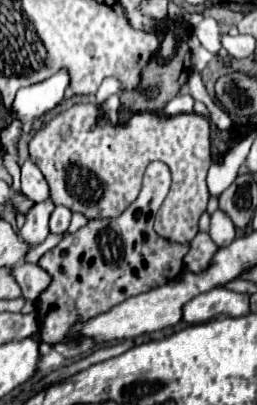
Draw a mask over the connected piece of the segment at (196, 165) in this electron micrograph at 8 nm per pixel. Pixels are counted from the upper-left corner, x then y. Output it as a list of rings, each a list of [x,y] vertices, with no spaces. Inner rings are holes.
[[[78,102],[58,112],[32,136],[28,144],[30,160],[40,168],[40,172],[46,178],[50,186],[50,200],[56,206],[66,206],[72,212],[82,212],[88,220],[116,218],[138,198],[146,166],[154,160],[160,160],[172,172],[172,188],[158,212],[158,234],[162,234],[170,242],[190,242],[198,234],[198,218],[206,210],[206,204],[210,198],[208,188],[206,188],[206,170],[210,168],[210,162],[212,162],[208,118],[198,116],[194,112],[178,114],[178,116],[136,112],[128,118],[126,124],[112,124],[108,120],[104,126],[98,126],[100,116],[108,116],[106,102],[102,104]]]

